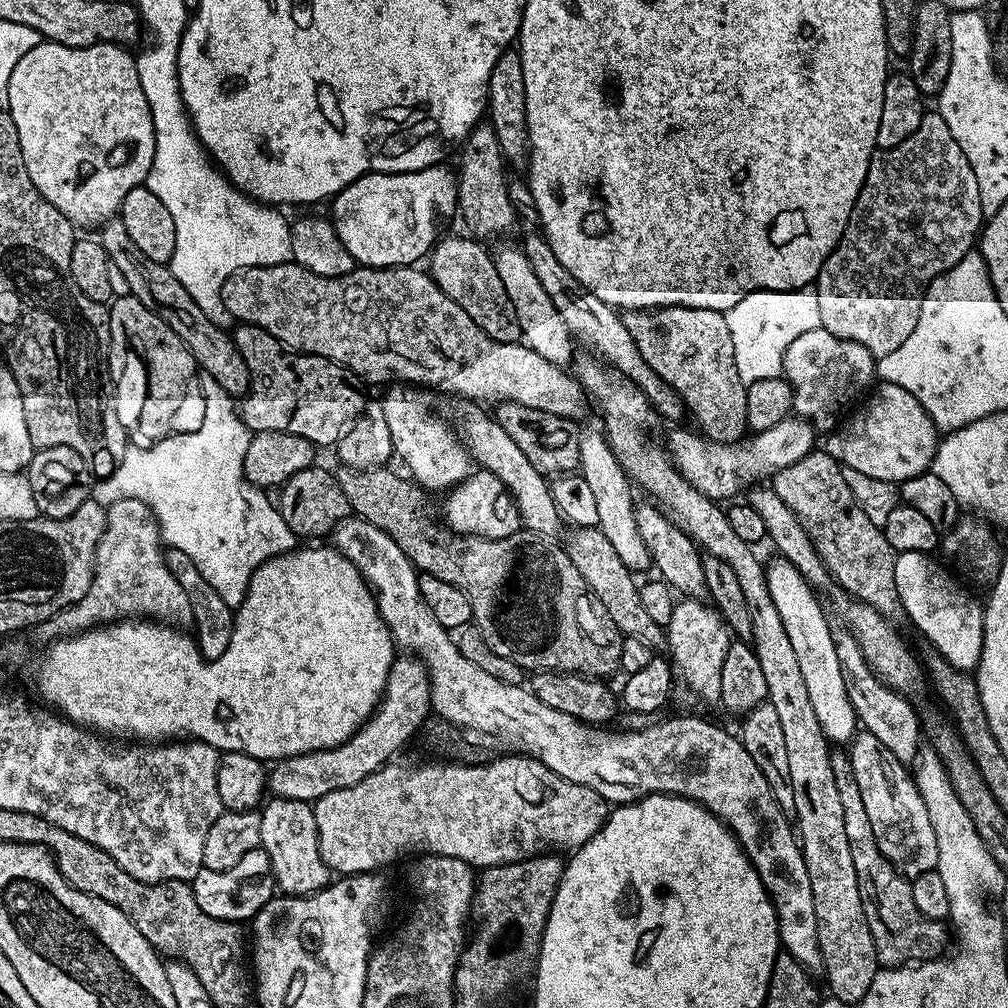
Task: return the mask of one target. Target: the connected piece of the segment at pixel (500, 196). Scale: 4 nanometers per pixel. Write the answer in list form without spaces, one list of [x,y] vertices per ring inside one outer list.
[[[481,122],[473,128],[464,141],[460,152],[460,168],[456,177],[458,212],[464,215],[468,223],[467,231],[473,237],[500,236],[517,227],[517,205],[512,205],[512,196],[508,193],[508,184],[504,181],[506,161],[500,153],[498,138],[491,124]]]

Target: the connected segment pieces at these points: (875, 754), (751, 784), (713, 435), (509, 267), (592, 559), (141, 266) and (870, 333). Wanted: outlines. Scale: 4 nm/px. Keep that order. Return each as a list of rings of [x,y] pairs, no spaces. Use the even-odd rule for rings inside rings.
[[[860,730],[850,741],[850,759],[858,791],[866,805],[866,815],[874,829],[878,850],[896,868],[911,878],[923,872],[931,872],[938,862],[938,838],[934,838],[934,826],[930,826],[930,814],[926,814],[926,802],[918,790],[913,773],[874,738],[874,734]]]
[[[349,518],[342,521],[341,524],[336,525],[334,531],[331,533],[330,540],[339,552],[346,558],[350,558],[350,562],[354,562],[354,566],[357,570],[364,575],[364,581],[378,597],[380,616],[386,622],[386,626],[390,630],[393,640],[396,641],[397,649],[403,650],[405,653],[411,654],[416,658],[422,657],[428,669],[430,686],[432,687],[432,712],[435,713],[439,719],[448,720],[450,723],[456,725],[457,728],[467,730],[469,733],[481,732],[484,736],[496,736],[497,742],[504,747],[504,750],[511,750],[513,753],[523,754],[532,757],[534,760],[540,760],[547,768],[554,770],[554,774],[558,774],[562,778],[566,778],[575,784],[590,786],[603,800],[609,801],[616,806],[622,804],[635,804],[636,801],[642,799],[644,796],[653,796],[654,794],[681,796],[687,800],[697,800],[704,808],[709,808],[709,810],[733,832],[736,836],[736,841],[744,847],[744,852],[750,858],[754,870],[758,870],[758,874],[762,878],[762,882],[768,891],[768,899],[772,901],[772,904],[776,908],[776,917],[778,918],[778,926],[780,927],[780,942],[783,951],[788,952],[794,958],[798,958],[798,962],[802,967],[809,970],[819,969],[821,965],[823,965],[822,954],[818,946],[818,922],[814,914],[814,894],[810,890],[810,874],[806,870],[804,852],[800,849],[800,841],[797,833],[790,823],[789,813],[782,811],[778,806],[778,802],[770,790],[770,782],[766,782],[766,774],[762,774],[762,770],[758,770],[758,762],[754,762],[754,758],[750,758],[750,754],[746,750],[744,743],[733,735],[733,733],[731,736],[726,729],[719,728],[718,725],[711,724],[710,721],[703,720],[700,716],[680,716],[677,720],[661,719],[657,724],[650,726],[644,732],[625,732],[623,730],[608,732],[612,730],[605,730],[603,727],[594,724],[583,724],[581,720],[574,719],[570,714],[562,714],[562,710],[550,710],[550,706],[546,706],[546,702],[541,702],[539,698],[534,695],[531,687],[525,686],[524,684],[498,682],[498,678],[493,678],[491,674],[486,674],[486,670],[481,670],[479,666],[474,666],[474,662],[470,662],[460,653],[455,639],[450,635],[449,629],[443,628],[438,622],[438,618],[434,618],[434,614],[430,614],[430,610],[426,606],[426,602],[420,593],[420,576],[418,575],[418,569],[408,561],[406,554],[402,554],[398,542],[394,542],[394,538],[390,538],[390,534],[378,530],[378,526],[374,526],[365,520]]]
[[[638,308],[623,313],[624,324],[642,358],[649,364],[654,374],[669,384],[681,398],[687,415],[696,419],[695,427],[709,440],[717,440],[723,444],[735,444],[745,439],[749,431],[746,418],[747,387],[738,378],[738,365],[734,363],[734,341],[730,338],[730,326],[726,326],[723,312],[702,310],[701,308]]]
[[[520,246],[495,249],[494,259],[498,278],[502,278],[502,286],[506,286],[506,295],[510,297],[510,302],[514,302],[523,343],[527,344],[530,350],[534,350],[534,354],[542,354],[546,362],[554,362],[561,366],[571,365],[574,360],[572,330],[567,328],[562,320],[562,314],[551,302],[546,291],[542,290],[542,285],[538,282],[538,277],[534,274],[524,250]]]
[[[580,526],[575,531],[572,541],[566,544],[570,562],[578,566],[578,574],[582,574],[582,578],[588,583],[598,602],[606,606],[606,614],[614,618],[614,626],[618,626],[618,630],[624,636],[642,638],[646,646],[654,650],[663,649],[666,644],[665,629],[658,622],[654,622],[650,614],[646,614],[646,606],[642,606],[640,597],[640,584],[632,577],[635,576],[633,569],[627,568],[622,558],[618,558],[610,538],[606,538],[606,534],[602,534],[596,526]]]
[[[119,218],[109,220],[99,232],[98,239],[109,260],[114,266],[118,266],[118,270],[122,270],[126,282],[130,282],[131,295],[137,296],[150,311],[157,312],[168,323],[170,330],[178,334],[178,338],[196,359],[197,369],[204,376],[214,378],[214,382],[218,382],[218,386],[222,386],[228,396],[242,398],[246,395],[252,381],[246,358],[238,354],[238,346],[233,342],[231,335],[221,325],[206,318],[206,314],[202,314],[202,306],[198,306],[198,302],[190,298],[190,290],[186,290],[186,286],[182,286],[182,282],[174,278],[171,267],[150,262],[150,258],[137,252],[130,234],[126,234],[126,226]]]
[[[935,110],[929,111],[922,118],[918,130],[914,130],[914,134],[910,134],[910,138],[906,138],[906,142],[893,148],[877,151],[873,155],[866,174],[866,182],[854,202],[854,210],[850,214],[846,230],[836,249],[826,258],[822,270],[814,281],[814,287],[818,294],[820,327],[838,338],[846,338],[850,342],[858,342],[862,346],[866,346],[866,350],[870,350],[870,354],[877,358],[898,350],[898,346],[902,346],[902,342],[906,342],[906,338],[910,338],[910,334],[914,334],[914,326],[918,326],[918,314],[922,310],[924,291],[928,288],[928,283],[941,276],[946,270],[953,268],[967,252],[973,251],[982,231],[984,219],[985,214],[978,194],[978,178],[974,178],[974,170],[970,170],[970,162],[966,162],[966,154],[962,154],[962,146],[958,146],[958,142],[954,142],[954,134],[950,134],[946,122],[942,122],[940,113]]]

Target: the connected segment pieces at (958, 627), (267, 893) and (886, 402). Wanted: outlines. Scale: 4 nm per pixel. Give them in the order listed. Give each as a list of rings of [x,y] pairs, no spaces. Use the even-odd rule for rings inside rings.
[[[923,552],[897,555],[894,586],[898,590],[900,605],[904,608],[904,616],[916,623],[917,630],[928,639],[931,647],[941,652],[959,672],[971,673],[982,654],[984,604],[976,601],[943,563],[935,564],[932,559]]]
[[[261,847],[250,850],[250,854],[242,854],[241,860],[234,862],[230,870],[201,868],[190,883],[198,906],[202,906],[202,910],[206,910],[210,918],[219,920],[251,921],[274,895],[272,863]]]
[[[886,382],[879,383],[869,398],[870,402],[849,415],[851,418],[844,426],[827,435],[829,454],[843,467],[897,485],[929,471],[940,434],[921,403],[902,386]]]

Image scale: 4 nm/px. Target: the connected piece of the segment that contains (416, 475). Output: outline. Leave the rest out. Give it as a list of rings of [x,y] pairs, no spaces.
[[[392,386],[387,389],[382,407],[386,426],[390,426],[393,453],[409,468],[411,479],[425,490],[451,490],[474,471],[474,461],[457,429],[447,424],[432,409],[431,391],[420,386]]]

